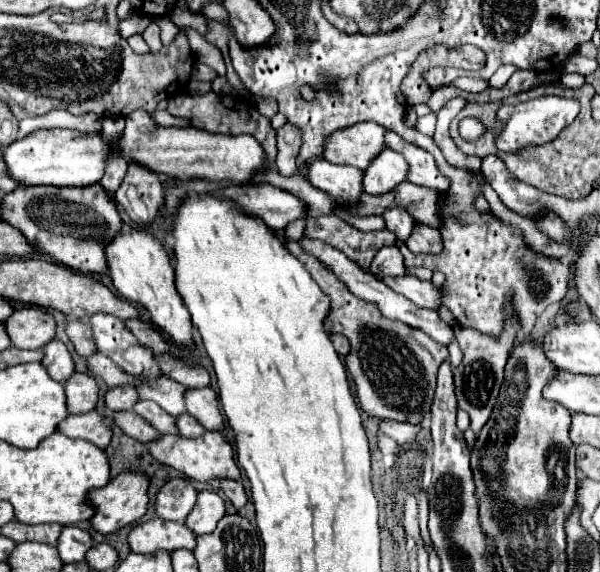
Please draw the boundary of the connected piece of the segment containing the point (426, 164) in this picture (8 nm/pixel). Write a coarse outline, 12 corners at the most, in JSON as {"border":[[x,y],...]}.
{"border":[[386,131],[386,145],[410,165],[408,181],[448,191],[430,153]]}

